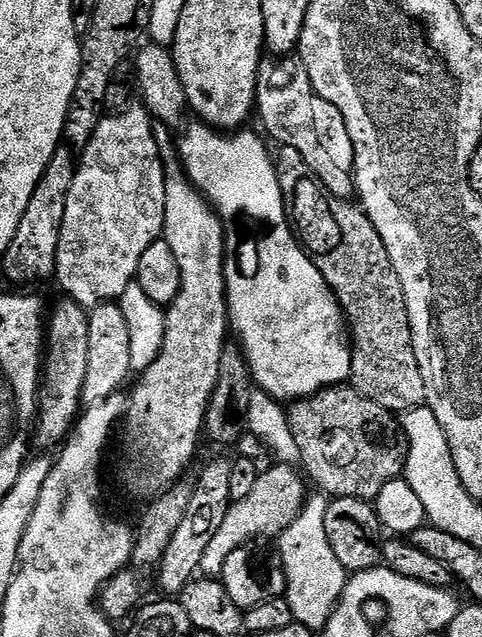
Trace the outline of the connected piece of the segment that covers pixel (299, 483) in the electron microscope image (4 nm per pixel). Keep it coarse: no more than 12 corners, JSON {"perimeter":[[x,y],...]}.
{"perimeter":[[293,466],[261,470],[229,506],[200,571],[223,576],[226,557],[275,540],[306,504]]}

